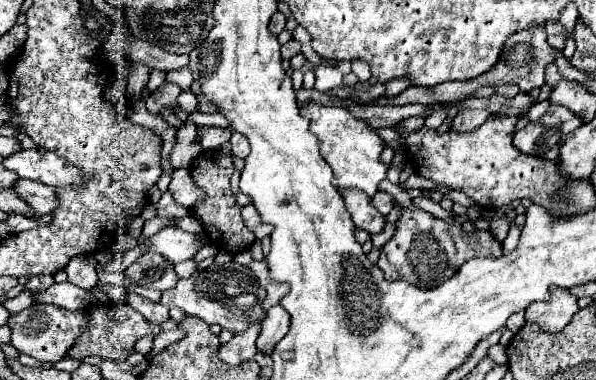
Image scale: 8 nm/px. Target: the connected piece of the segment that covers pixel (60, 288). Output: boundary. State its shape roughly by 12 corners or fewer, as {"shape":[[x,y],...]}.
{"shape":[[68,281],[30,293],[36,303],[82,311],[92,303],[90,291]]}

